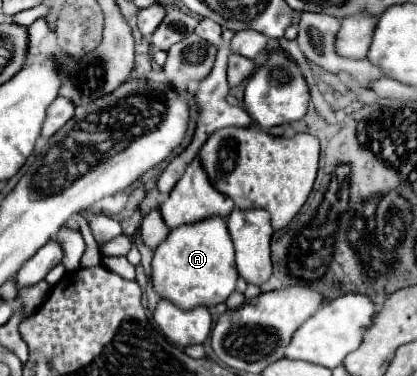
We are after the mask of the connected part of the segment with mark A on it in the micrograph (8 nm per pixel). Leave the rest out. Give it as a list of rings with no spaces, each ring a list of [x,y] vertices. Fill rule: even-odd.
[[[203,221],[203,225],[183,225],[183,229],[173,229],[155,249],[151,261],[153,291],[161,299],[175,303],[179,309],[189,311],[199,305],[211,307],[225,303],[235,291],[237,277],[233,243],[225,221]]]

